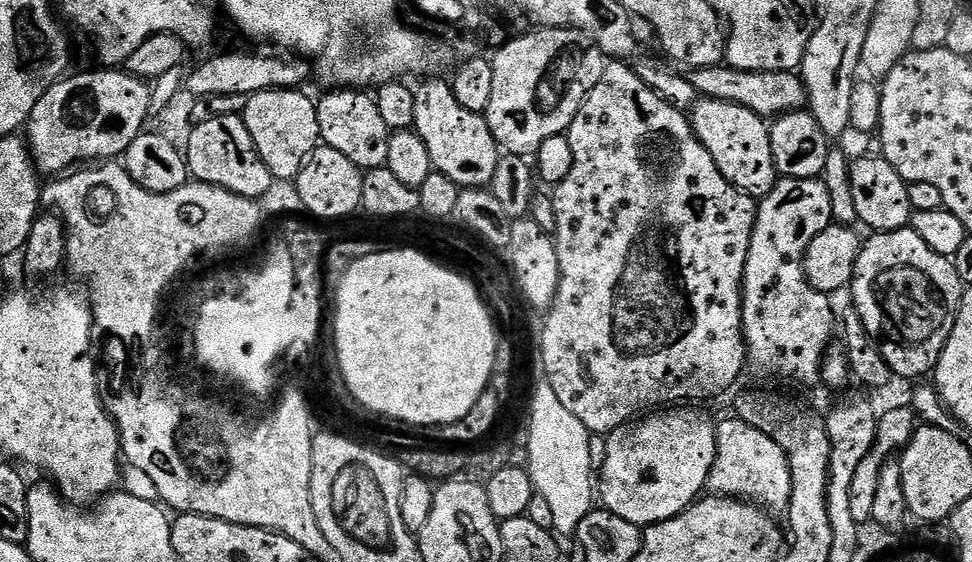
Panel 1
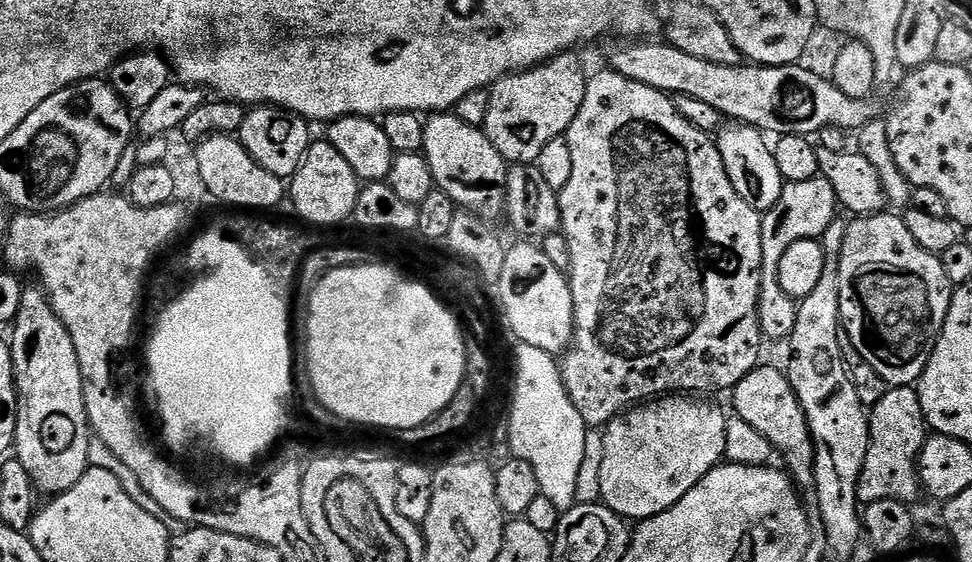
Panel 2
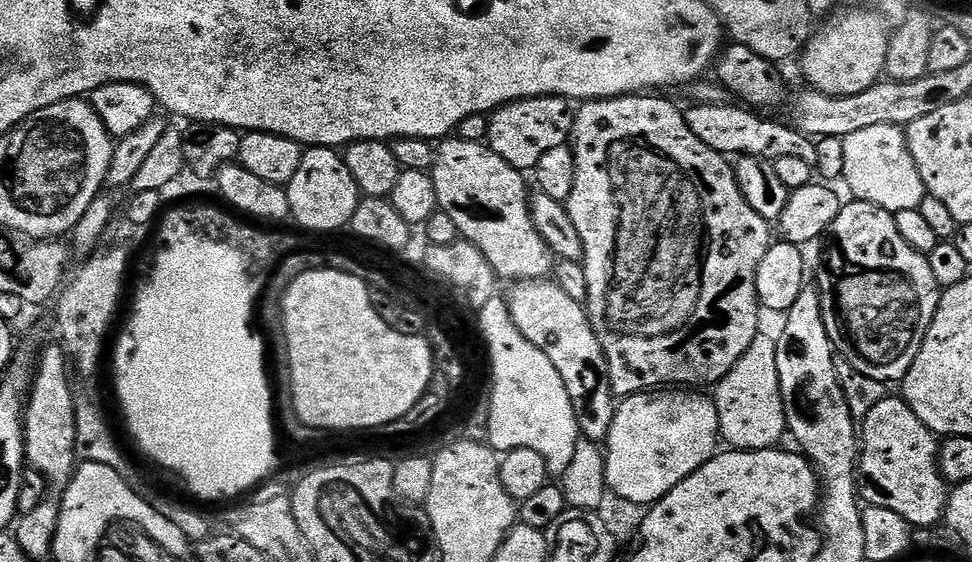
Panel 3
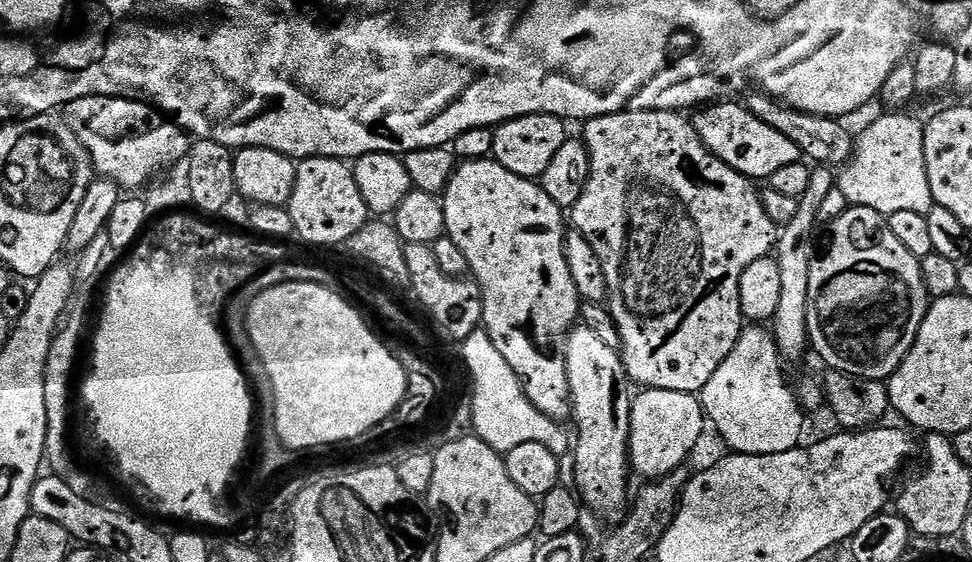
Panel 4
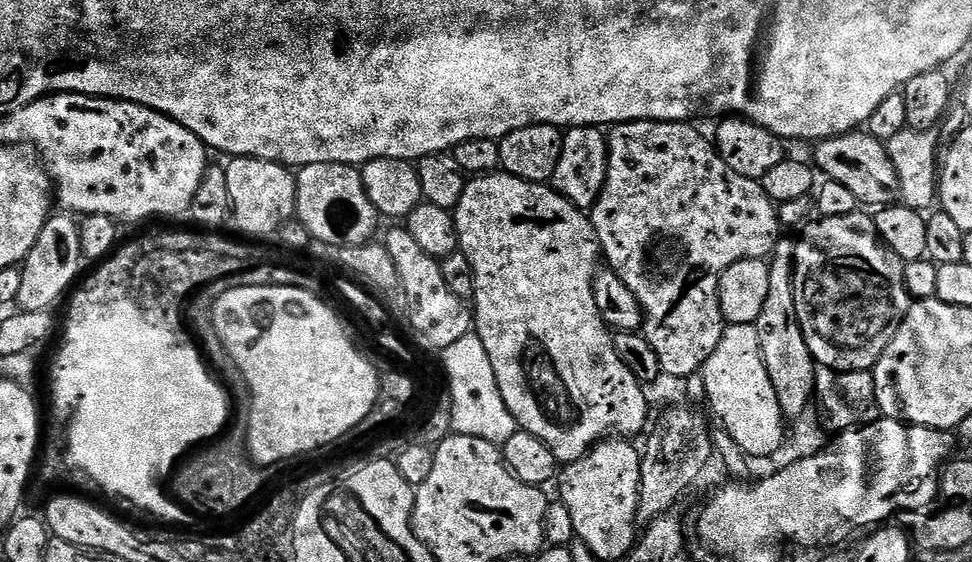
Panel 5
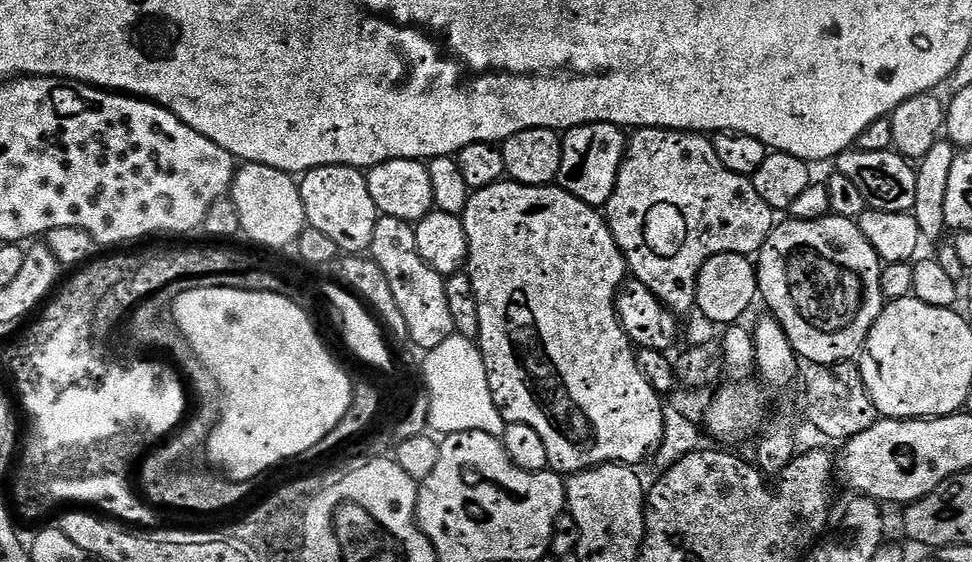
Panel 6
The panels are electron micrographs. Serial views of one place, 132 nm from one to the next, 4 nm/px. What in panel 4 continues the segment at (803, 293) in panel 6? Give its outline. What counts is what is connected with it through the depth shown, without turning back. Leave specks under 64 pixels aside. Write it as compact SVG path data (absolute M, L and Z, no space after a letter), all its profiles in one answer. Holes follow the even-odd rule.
M847 207L845 212L838 219L831 221L832 237L828 240L828 249L824 253L817 255L810 266L810 286L808 287L808 339L811 351L816 351L822 359L828 363L829 369L837 368L843 372L849 372L851 376L865 376L871 380L887 381L893 376L897 366L904 360L918 330L920 323L924 320L925 313L928 312L930 297L926 286L922 282L922 270L920 269L920 257L910 254L898 238L890 231L887 219L883 215L872 209Z

